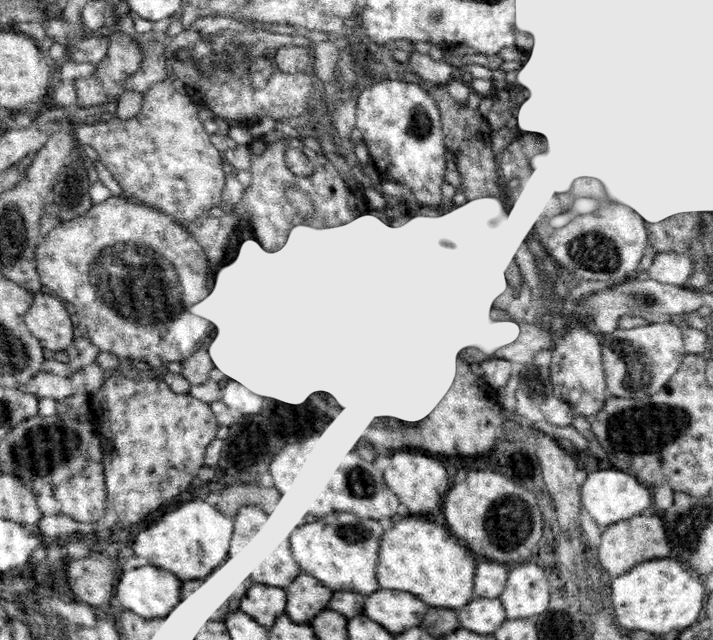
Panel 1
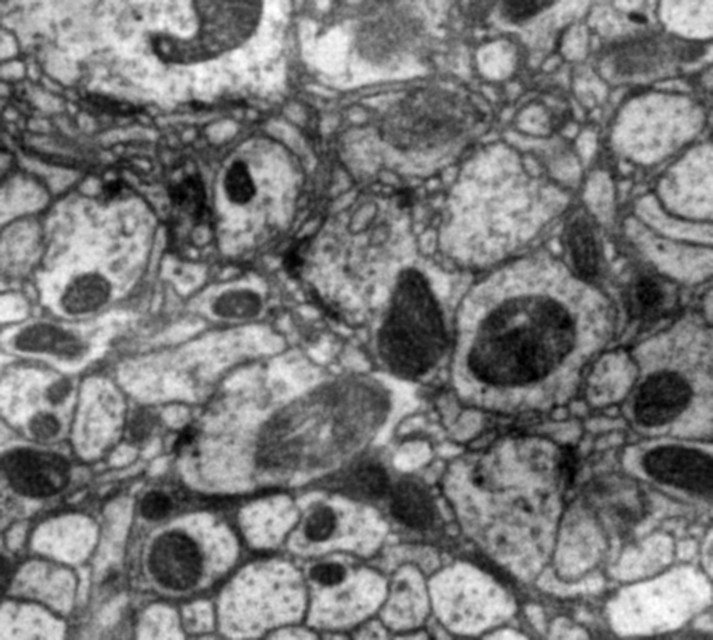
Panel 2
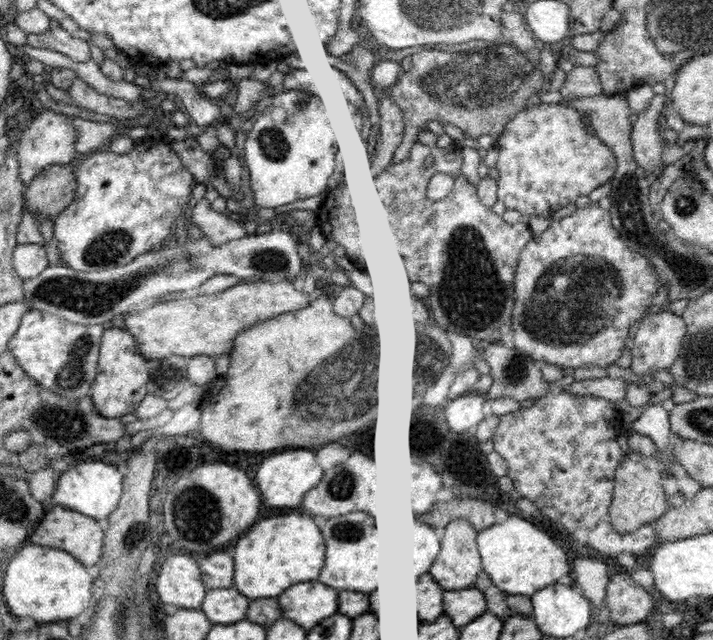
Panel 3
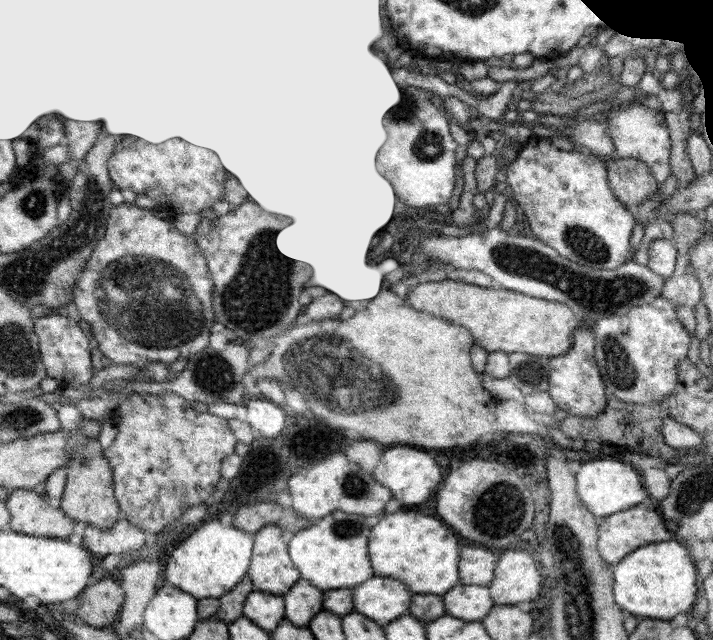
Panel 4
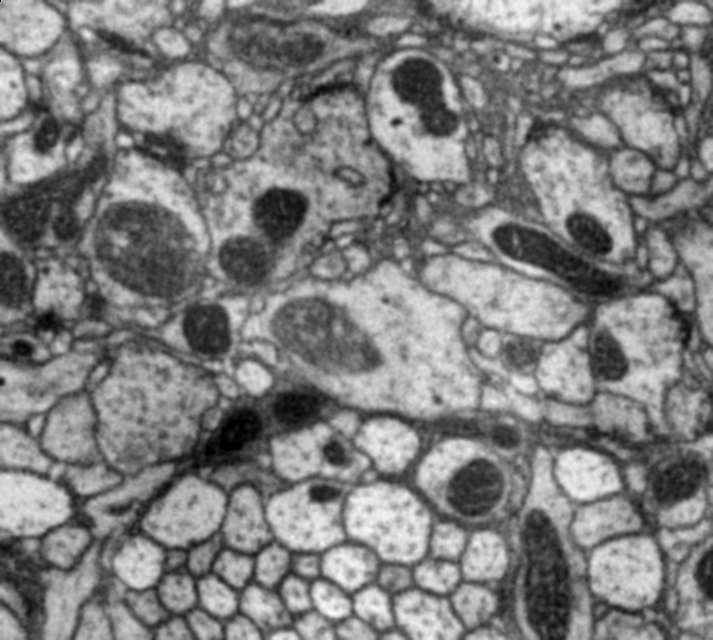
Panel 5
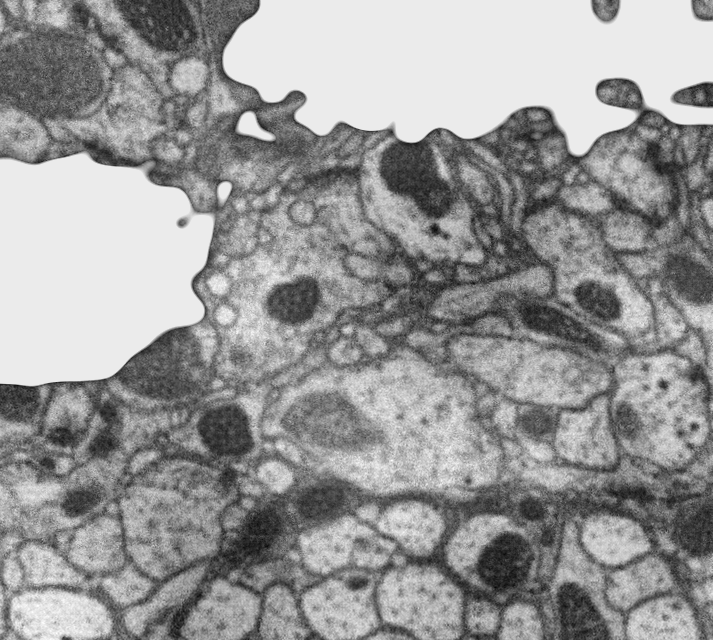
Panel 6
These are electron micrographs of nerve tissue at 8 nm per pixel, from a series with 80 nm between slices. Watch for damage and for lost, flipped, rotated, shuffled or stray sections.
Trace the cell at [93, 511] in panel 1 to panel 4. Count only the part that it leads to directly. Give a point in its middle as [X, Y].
[90, 498]

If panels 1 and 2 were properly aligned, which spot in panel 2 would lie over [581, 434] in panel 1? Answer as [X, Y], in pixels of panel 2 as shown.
[96, 477]

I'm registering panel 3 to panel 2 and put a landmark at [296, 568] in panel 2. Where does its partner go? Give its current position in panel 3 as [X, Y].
[314, 526]

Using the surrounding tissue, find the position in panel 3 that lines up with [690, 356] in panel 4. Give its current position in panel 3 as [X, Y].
[3, 359]

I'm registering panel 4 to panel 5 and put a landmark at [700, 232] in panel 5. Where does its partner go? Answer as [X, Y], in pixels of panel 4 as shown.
[698, 234]

